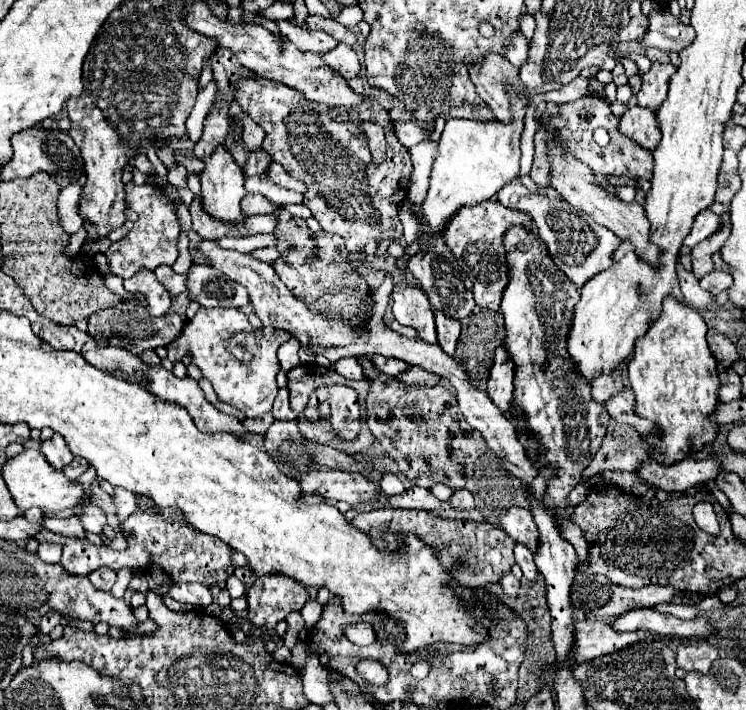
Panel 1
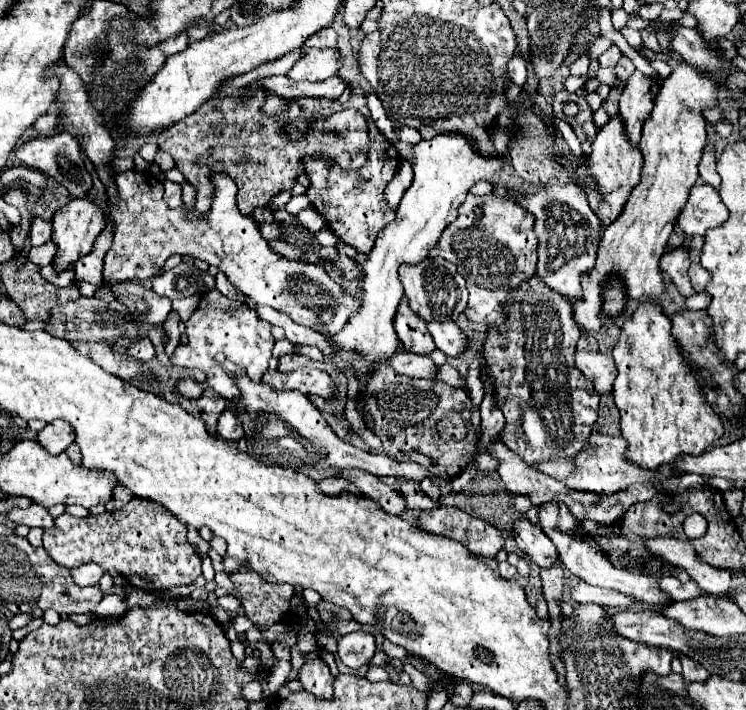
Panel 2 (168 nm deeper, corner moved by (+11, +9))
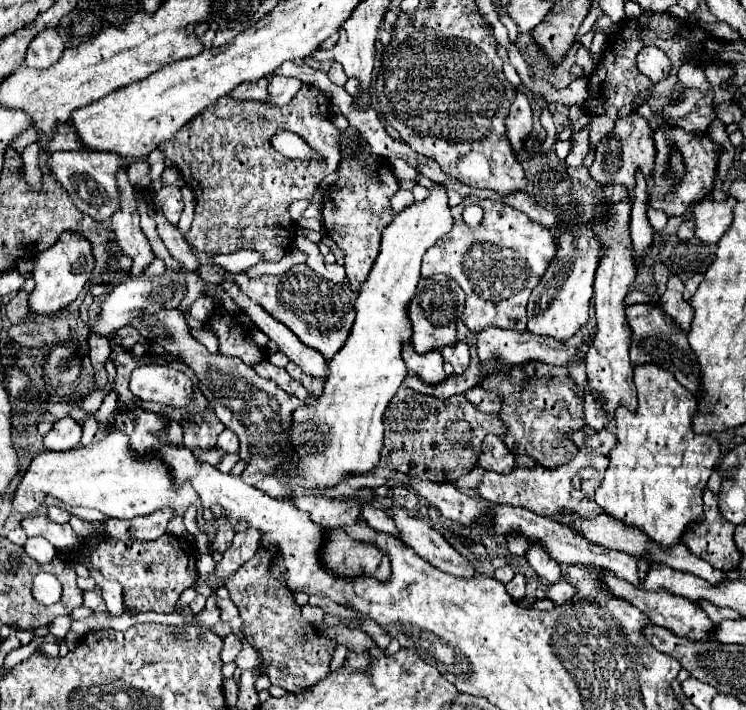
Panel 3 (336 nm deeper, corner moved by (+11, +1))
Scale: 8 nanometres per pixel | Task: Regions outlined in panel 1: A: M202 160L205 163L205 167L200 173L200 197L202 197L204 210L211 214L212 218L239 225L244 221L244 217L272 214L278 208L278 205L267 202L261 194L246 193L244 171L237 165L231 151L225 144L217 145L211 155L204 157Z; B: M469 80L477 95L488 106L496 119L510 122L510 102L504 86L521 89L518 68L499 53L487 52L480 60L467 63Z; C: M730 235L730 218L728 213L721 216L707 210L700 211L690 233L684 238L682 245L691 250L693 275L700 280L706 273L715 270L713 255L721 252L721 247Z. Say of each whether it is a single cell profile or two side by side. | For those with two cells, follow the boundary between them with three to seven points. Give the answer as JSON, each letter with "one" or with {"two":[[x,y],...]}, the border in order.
{"A":{"two":[[246,193],[240,202],[241,212],[245,216]]},"B":"one","C":{"two":[[721,216],[721,224],[714,233],[700,241],[692,249]]}}

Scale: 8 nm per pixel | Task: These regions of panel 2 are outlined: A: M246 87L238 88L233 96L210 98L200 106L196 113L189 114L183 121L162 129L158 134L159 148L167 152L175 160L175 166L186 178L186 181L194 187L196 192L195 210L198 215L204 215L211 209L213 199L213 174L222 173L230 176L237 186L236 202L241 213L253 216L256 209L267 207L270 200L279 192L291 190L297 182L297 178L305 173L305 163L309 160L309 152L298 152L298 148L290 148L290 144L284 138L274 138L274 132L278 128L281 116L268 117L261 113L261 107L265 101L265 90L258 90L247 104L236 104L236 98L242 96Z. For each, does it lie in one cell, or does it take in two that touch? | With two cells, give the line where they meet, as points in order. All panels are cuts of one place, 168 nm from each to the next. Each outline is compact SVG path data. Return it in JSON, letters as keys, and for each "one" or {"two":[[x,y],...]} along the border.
{"A":"one"}

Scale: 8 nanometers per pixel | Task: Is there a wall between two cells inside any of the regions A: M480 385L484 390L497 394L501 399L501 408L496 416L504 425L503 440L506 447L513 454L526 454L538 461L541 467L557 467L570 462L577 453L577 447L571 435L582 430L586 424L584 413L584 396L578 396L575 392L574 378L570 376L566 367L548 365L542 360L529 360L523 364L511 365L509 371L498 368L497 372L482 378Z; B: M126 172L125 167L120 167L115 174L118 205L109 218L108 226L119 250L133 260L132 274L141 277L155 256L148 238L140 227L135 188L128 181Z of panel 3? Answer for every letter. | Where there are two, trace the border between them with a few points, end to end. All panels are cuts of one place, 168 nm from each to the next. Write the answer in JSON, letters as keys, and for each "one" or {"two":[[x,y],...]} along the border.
{"A":"one","B":"one"}

